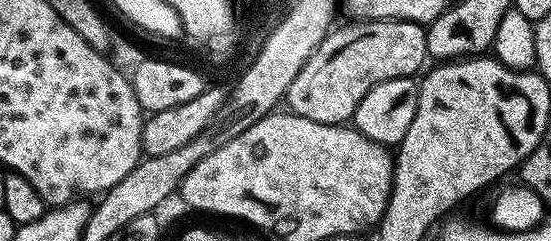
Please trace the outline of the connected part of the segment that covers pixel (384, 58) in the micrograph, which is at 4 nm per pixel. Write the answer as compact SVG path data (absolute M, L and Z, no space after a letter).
M355 21L350 24L332 28L313 55L309 55L305 67L297 71L297 79L289 83L285 105L298 117L326 125L350 122L358 104L373 87L386 80L414 78L428 64L427 30L420 22Z

